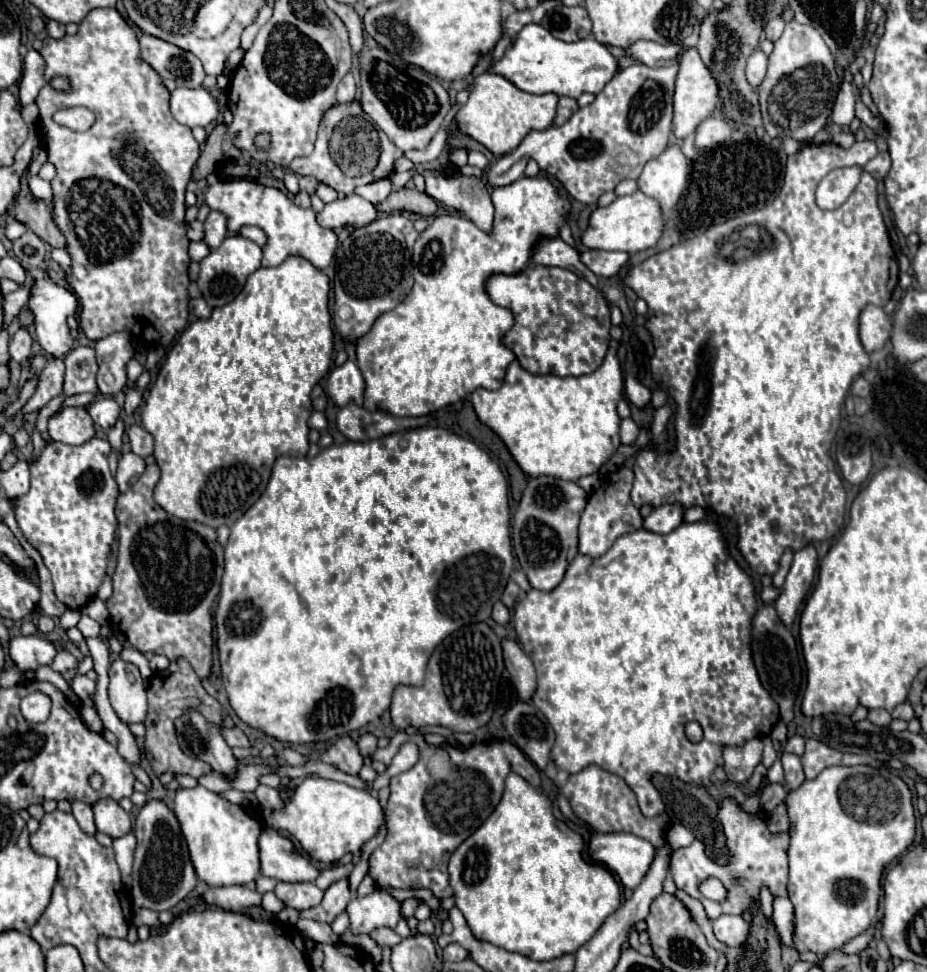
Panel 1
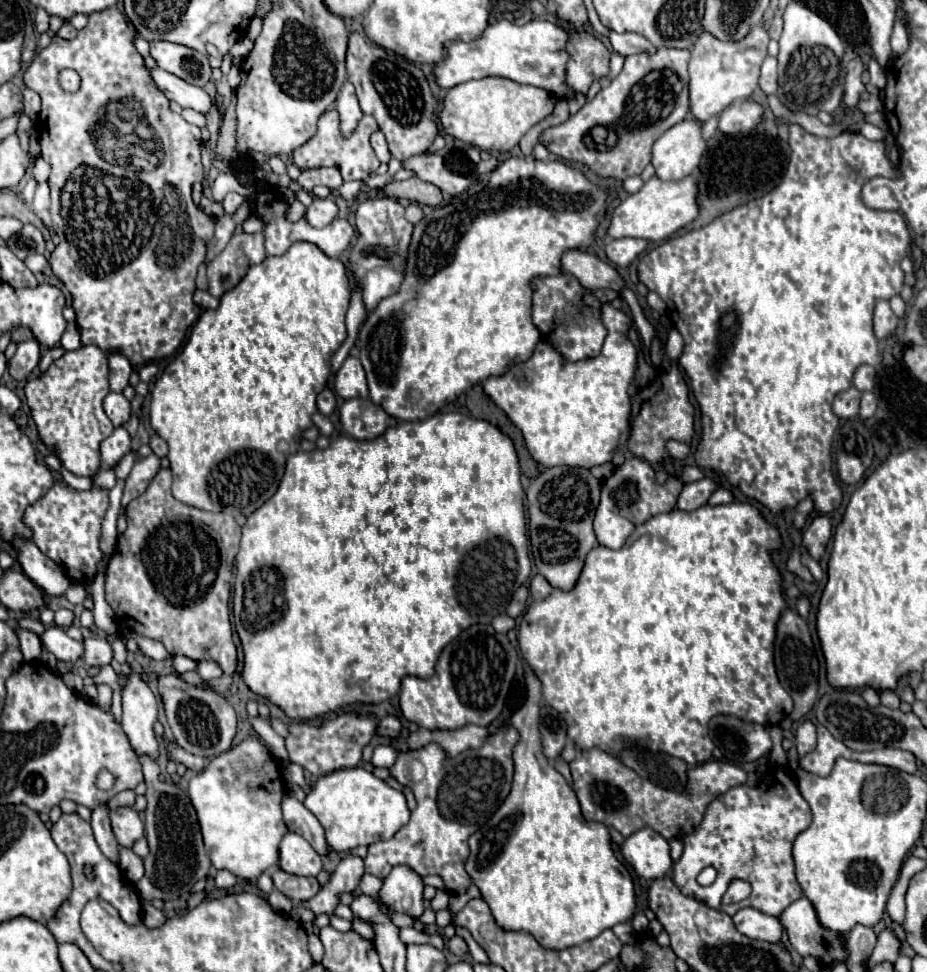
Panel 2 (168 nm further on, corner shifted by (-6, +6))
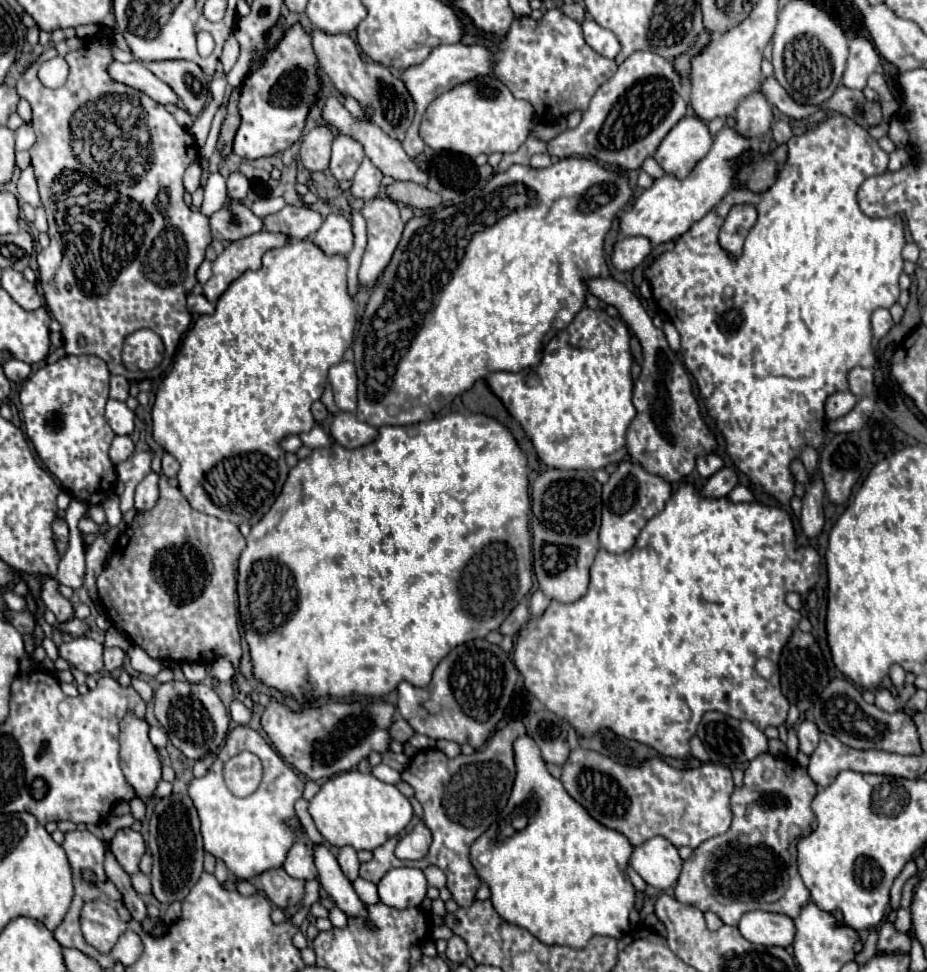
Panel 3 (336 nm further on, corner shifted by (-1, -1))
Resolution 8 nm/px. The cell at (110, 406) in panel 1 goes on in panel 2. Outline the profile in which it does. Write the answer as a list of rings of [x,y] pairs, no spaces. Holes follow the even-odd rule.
[[[109,392],[103,400],[103,408],[105,408],[105,414],[109,416],[109,420],[113,422],[113,426],[125,424],[131,416],[131,404],[121,392]]]

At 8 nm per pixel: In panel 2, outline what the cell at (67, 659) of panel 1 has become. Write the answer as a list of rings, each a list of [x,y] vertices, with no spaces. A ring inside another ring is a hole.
[[[85,638],[81,662],[85,666],[107,666],[113,660],[111,644],[105,638]]]

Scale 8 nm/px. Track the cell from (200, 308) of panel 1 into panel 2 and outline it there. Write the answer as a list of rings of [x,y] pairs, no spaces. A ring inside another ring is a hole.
[[[201,290],[195,292],[193,300],[195,300],[197,306],[201,306],[201,308],[205,308],[205,310],[207,310],[207,308],[217,308],[217,306],[219,306],[219,300],[217,300],[217,298],[213,298],[209,292],[201,292]]]

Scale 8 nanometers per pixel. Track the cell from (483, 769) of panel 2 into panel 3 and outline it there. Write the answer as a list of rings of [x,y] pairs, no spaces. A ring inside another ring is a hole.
[[[510,721],[504,729],[496,731],[486,747],[482,751],[476,751],[472,755],[458,755],[454,759],[446,757],[438,749],[426,749],[412,757],[408,769],[402,773],[402,779],[410,783],[416,791],[416,799],[424,807],[424,825],[432,833],[432,845],[424,859],[420,861],[400,861],[394,855],[396,843],[414,829],[420,819],[412,819],[410,825],[398,833],[396,837],[388,839],[384,845],[374,849],[374,859],[360,865],[360,877],[378,883],[390,869],[394,867],[418,867],[426,869],[428,865],[440,867],[448,877],[448,889],[452,891],[452,897],[460,907],[470,907],[476,899],[476,891],[482,885],[480,877],[476,875],[472,863],[470,863],[470,845],[496,821],[500,811],[506,807],[506,801],[510,797],[514,777],[516,777],[516,765],[514,765],[514,751],[512,743],[514,739],[526,735],[526,727],[522,721]]]

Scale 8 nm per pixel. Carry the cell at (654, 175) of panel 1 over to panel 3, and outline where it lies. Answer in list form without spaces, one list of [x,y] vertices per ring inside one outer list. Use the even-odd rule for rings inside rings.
[[[682,117],[658,145],[654,159],[668,175],[684,179],[694,165],[710,151],[712,135],[708,125],[694,117]]]

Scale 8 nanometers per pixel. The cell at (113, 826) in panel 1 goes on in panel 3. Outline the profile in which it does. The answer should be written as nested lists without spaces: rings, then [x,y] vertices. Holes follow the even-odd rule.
[[[122,829],[116,833],[116,837],[112,839],[110,851],[114,853],[116,861],[120,863],[120,867],[128,873],[134,875],[140,871],[140,859],[146,853],[146,845],[140,833],[132,831],[132,829]]]

